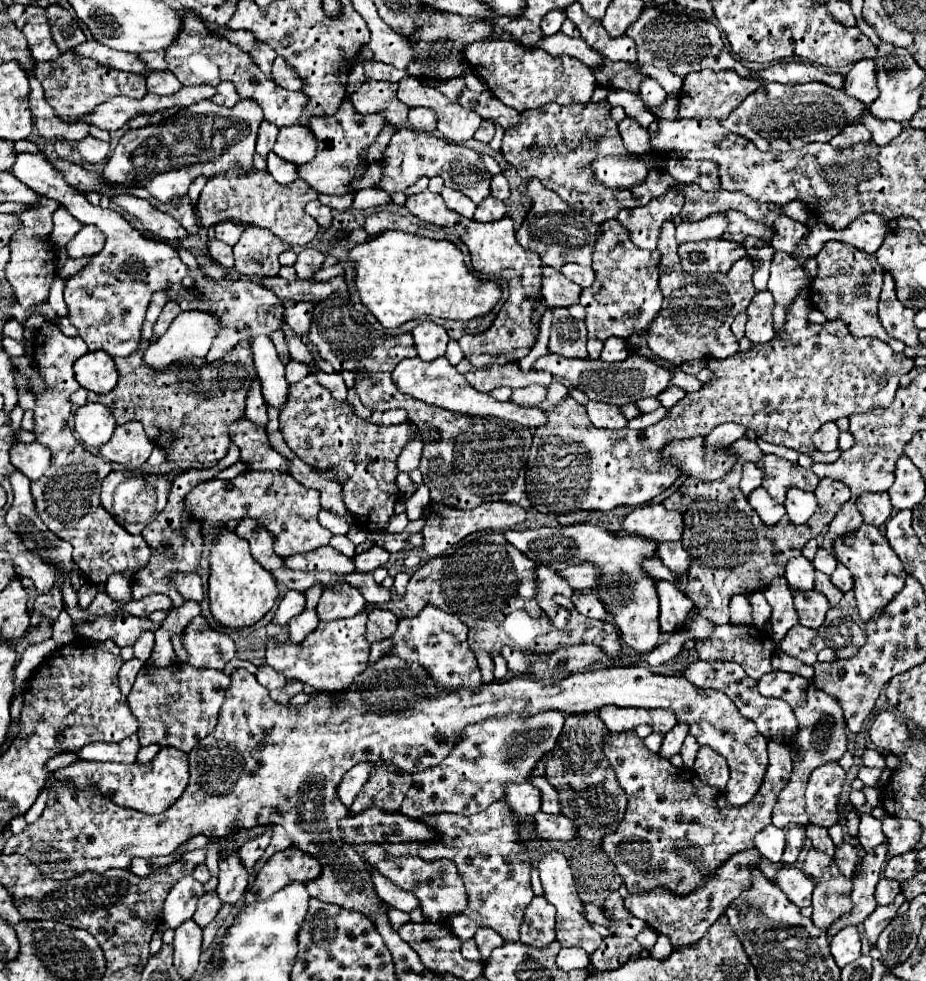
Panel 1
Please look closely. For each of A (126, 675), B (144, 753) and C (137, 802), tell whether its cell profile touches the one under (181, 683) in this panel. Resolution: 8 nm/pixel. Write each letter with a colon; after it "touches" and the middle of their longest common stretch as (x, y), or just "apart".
A: touches (135, 680)
B: touches (151, 744)
C: touches (176, 749)

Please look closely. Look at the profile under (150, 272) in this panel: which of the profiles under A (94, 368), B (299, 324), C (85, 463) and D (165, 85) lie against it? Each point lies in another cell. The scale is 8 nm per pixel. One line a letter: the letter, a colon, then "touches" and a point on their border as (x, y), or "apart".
A: touches (102, 350)
B: touches (283, 310)
C: touches (84, 342)
D: apart

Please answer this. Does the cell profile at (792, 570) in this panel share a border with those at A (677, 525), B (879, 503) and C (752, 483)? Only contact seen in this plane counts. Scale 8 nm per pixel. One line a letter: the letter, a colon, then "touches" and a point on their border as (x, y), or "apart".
A: apart
B: apart
C: apart

